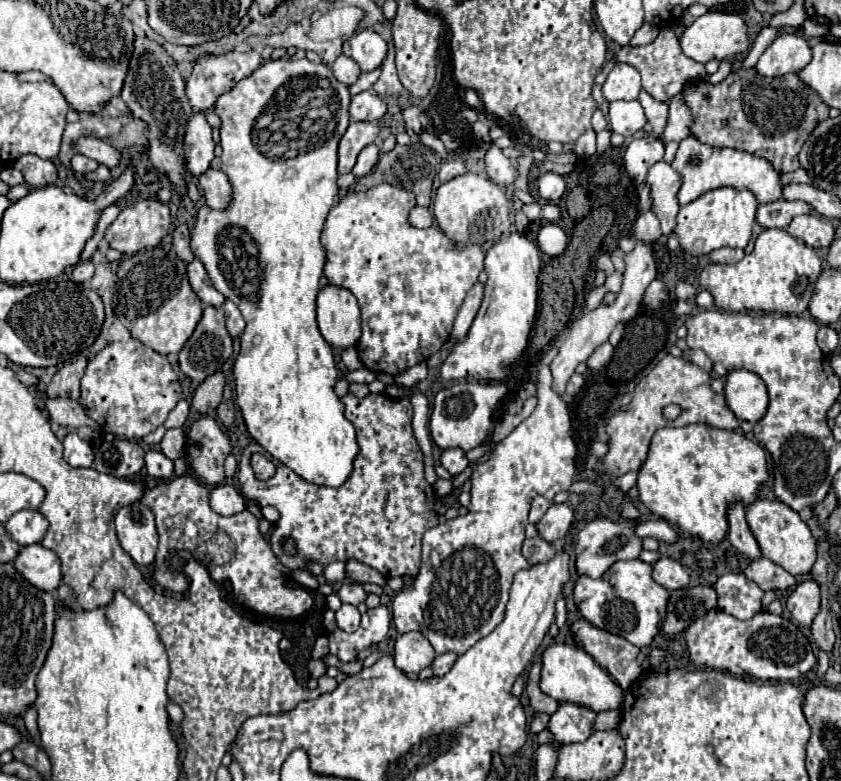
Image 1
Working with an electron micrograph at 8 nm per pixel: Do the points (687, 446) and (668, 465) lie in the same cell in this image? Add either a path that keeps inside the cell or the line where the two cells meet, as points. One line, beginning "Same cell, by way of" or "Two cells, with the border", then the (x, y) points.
Same cell, by way of (676, 454)

